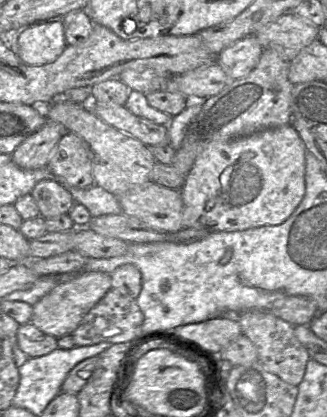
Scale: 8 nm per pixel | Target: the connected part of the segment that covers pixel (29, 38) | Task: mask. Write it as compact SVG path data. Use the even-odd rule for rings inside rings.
M61 19L27 26L17 33L17 52L22 64L41 66L55 61L67 46Z

